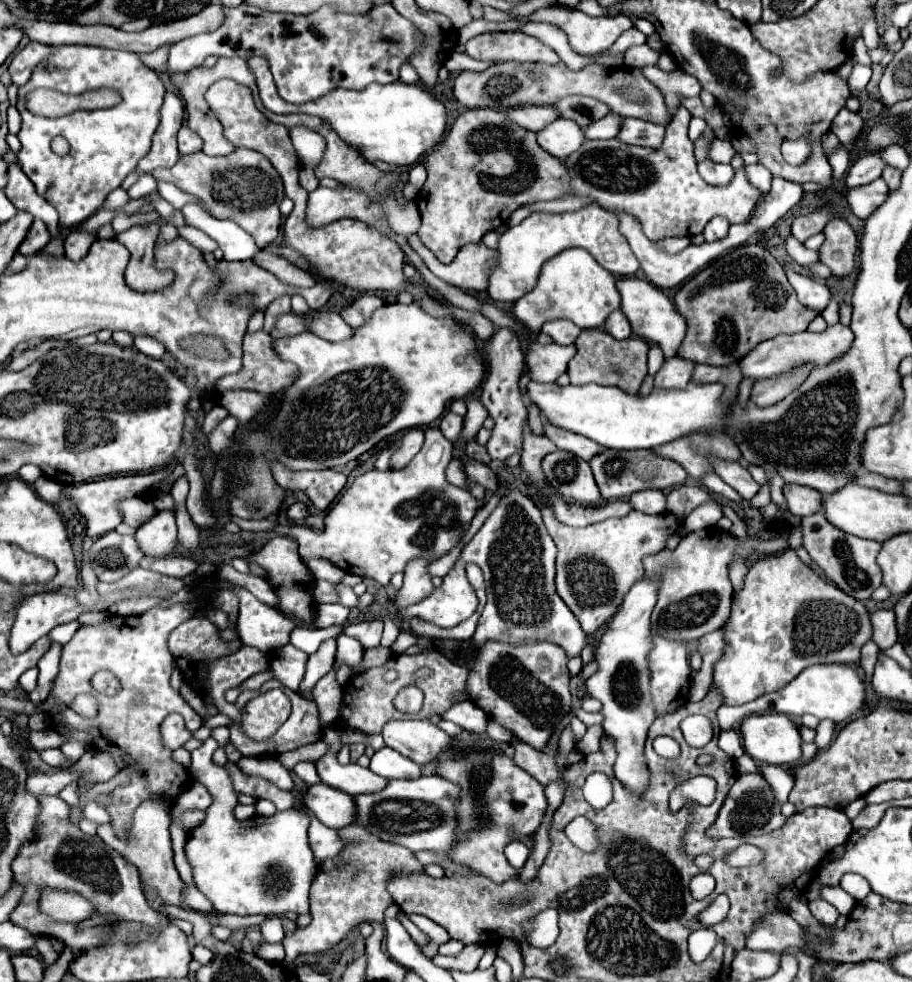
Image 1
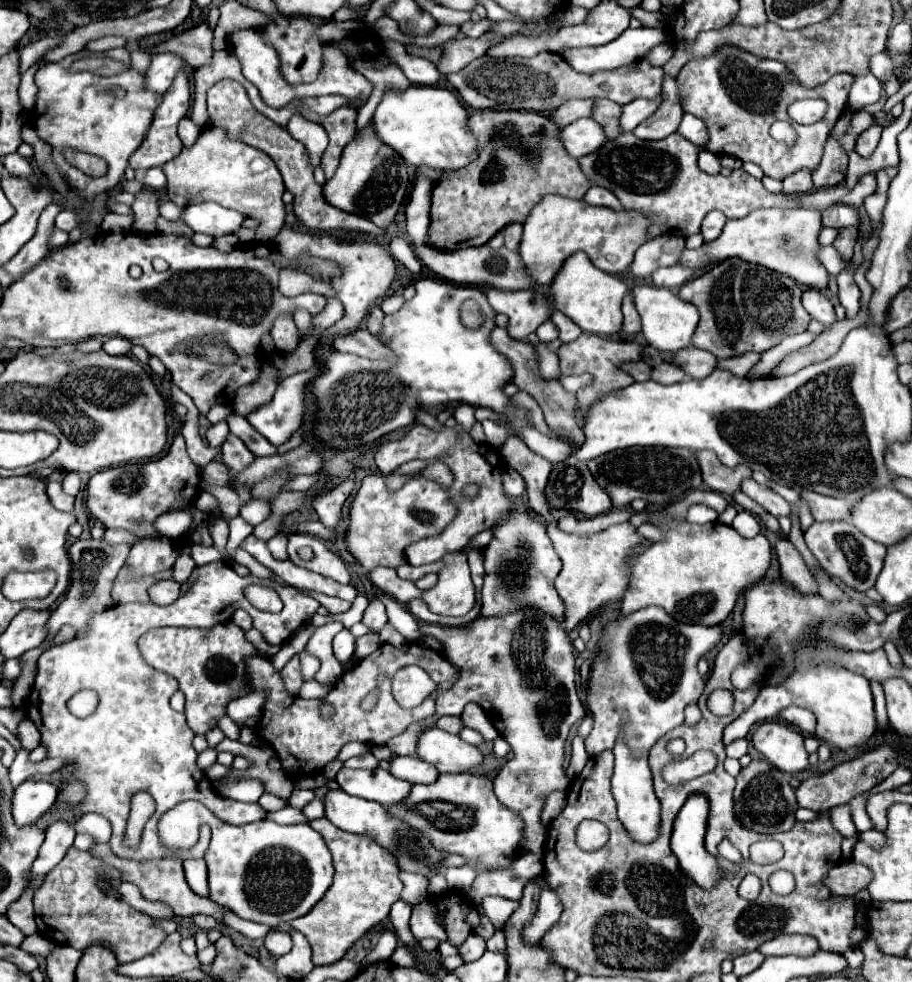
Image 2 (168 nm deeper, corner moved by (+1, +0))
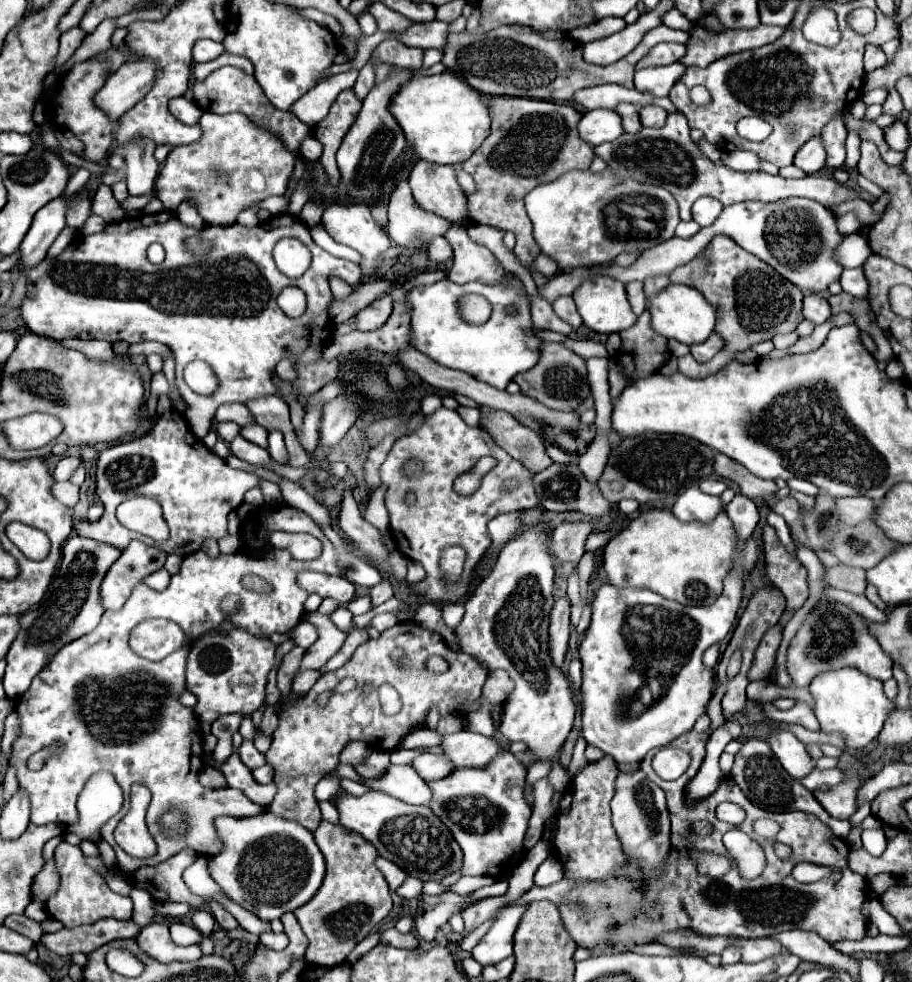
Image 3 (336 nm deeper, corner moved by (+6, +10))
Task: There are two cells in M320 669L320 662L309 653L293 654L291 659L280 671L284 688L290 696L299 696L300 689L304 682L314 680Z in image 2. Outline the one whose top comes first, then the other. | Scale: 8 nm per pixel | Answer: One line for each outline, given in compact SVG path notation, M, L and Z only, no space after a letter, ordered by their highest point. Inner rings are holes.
M301 652L300 663L302 665L304 682L314 680L317 671L320 669L320 662L318 662L318 659L310 656L309 653Z
M300 654L291 656L291 659L284 665L283 670L280 671L280 675L287 693L290 696L299 696L300 689L304 684Z

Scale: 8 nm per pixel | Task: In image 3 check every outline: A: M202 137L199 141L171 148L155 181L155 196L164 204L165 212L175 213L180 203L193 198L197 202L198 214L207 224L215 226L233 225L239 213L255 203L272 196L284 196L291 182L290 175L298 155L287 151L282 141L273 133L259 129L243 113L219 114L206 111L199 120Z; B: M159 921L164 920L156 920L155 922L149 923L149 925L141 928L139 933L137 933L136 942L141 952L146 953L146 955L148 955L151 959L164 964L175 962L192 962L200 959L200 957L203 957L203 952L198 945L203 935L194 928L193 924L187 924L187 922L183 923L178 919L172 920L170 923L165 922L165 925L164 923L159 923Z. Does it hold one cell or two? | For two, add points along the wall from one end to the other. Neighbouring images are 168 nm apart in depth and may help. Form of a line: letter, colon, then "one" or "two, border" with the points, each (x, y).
A: one
B: two, border (169, 923), (168, 931), (170, 937), (177, 944), (197, 944)

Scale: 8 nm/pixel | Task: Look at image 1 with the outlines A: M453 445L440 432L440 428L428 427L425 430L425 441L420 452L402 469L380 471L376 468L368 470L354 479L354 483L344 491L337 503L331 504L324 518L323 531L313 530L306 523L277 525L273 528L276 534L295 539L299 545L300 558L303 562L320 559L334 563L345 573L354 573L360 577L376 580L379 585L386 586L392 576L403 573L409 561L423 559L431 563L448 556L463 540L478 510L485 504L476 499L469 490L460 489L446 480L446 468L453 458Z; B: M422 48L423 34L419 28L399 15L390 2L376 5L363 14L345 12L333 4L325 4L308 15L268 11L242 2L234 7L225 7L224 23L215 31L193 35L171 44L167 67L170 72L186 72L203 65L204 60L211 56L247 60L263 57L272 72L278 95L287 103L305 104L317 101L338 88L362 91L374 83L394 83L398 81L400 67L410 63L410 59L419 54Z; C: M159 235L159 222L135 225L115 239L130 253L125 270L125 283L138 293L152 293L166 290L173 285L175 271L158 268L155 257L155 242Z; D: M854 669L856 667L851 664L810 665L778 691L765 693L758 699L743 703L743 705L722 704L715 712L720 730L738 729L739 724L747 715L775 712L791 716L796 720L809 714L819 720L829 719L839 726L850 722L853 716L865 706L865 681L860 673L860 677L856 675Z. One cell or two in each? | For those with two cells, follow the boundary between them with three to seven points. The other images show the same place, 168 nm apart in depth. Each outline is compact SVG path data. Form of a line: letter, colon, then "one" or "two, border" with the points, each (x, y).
A: one
B: one
C: one
D: one

